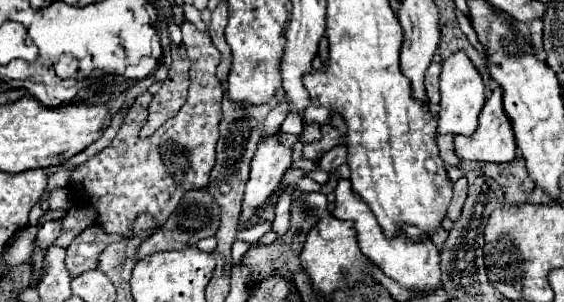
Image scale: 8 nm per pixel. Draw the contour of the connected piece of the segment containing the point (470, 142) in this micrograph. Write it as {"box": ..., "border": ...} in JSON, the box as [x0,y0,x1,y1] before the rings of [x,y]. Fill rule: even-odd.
{"box":[453,87,517,163],"border":[[[501,87],[493,89],[493,93],[489,95],[489,99],[483,105],[483,111],[479,115],[479,125],[475,129],[473,135],[465,137],[465,135],[457,135],[453,139],[453,151],[459,159],[463,161],[493,161],[493,163],[507,163],[513,161],[517,157],[517,145],[515,145],[515,135],[509,123],[509,117],[503,111],[503,103],[501,103]]]}

